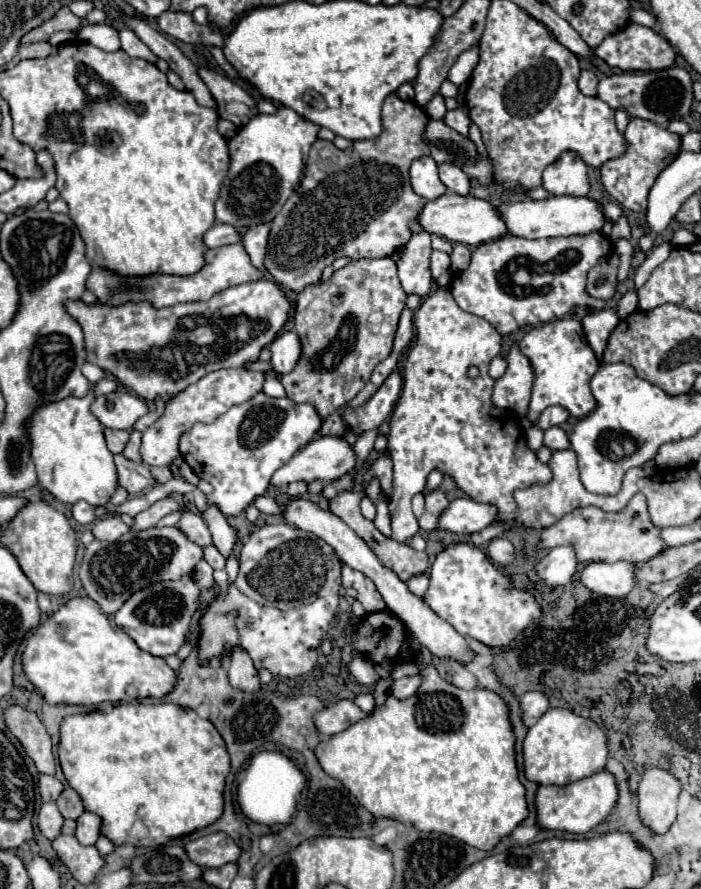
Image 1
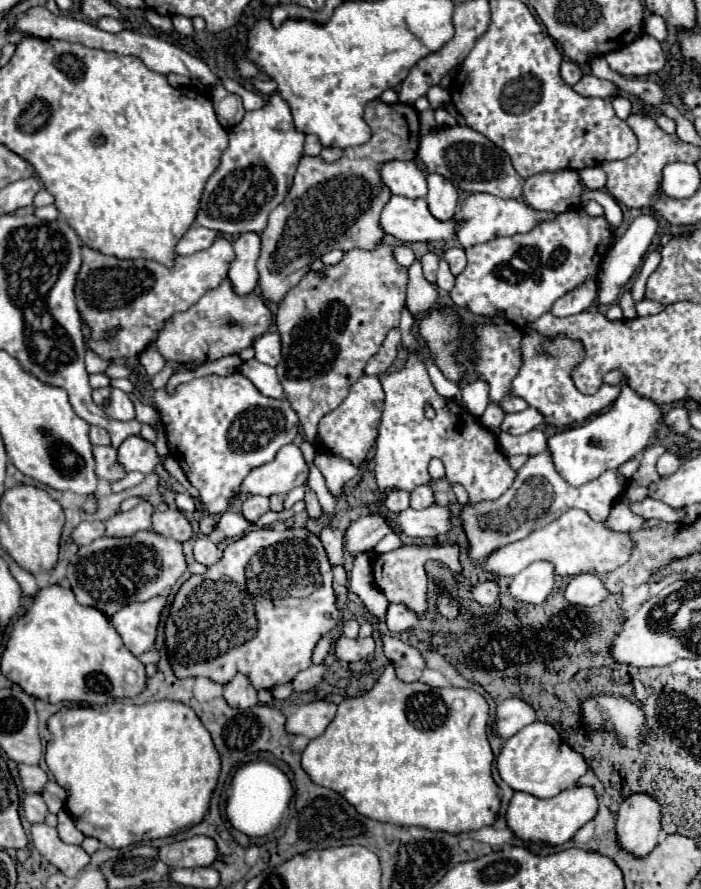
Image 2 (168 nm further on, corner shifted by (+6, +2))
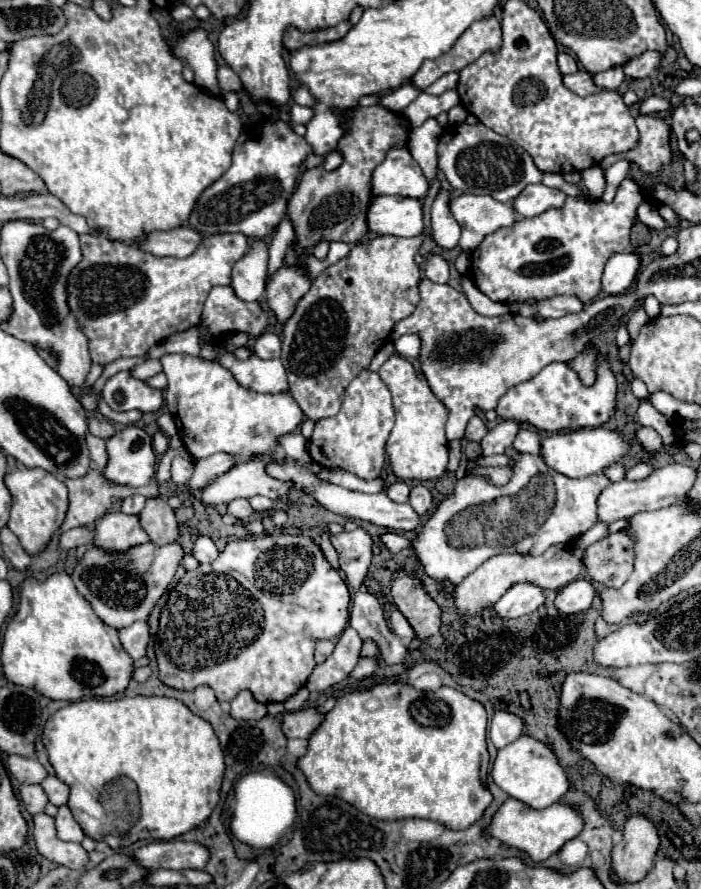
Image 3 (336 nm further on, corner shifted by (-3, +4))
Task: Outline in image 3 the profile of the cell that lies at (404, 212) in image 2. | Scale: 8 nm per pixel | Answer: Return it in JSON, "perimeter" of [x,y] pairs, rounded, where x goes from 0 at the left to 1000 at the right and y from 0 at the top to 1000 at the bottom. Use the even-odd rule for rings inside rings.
{"perimeter":[[[534,222],[525,231],[525,260],[536,264],[593,267],[605,258],[602,228],[585,222]]]}

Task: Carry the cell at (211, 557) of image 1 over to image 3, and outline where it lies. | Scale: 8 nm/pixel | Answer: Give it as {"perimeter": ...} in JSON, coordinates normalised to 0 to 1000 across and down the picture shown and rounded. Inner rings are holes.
{"perimeter":[[[282,604],[277,609],[277,615],[274,615],[274,624],[277,629],[282,629],[285,633],[302,633],[308,627],[311,627],[311,615],[305,613],[305,609],[300,604]]]}

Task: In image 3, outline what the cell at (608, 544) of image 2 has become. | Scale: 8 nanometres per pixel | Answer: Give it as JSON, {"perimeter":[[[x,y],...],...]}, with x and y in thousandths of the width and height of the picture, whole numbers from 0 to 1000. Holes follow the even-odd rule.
{"perimeter":[[[819,609],[787,613],[773,624],[708,624],[696,631],[690,631],[679,642],[673,642],[656,658],[648,660],[645,674],[648,685],[659,694],[673,694],[688,685],[702,683],[730,658],[736,656],[765,656],[773,663],[802,663],[805,658],[822,654],[830,647],[833,633],[830,633],[830,620],[819,613]]]}

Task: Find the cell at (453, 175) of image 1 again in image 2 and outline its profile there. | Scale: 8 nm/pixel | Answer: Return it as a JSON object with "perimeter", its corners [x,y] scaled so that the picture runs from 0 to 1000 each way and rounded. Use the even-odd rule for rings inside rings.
{"perimeter":[[[612,195],[609,206],[612,206],[612,217],[606,224],[612,237],[618,240],[618,244],[629,249],[643,246],[649,242],[652,224],[655,224],[649,208],[643,208],[643,204],[638,204],[635,199],[626,199],[626,195]]]}

